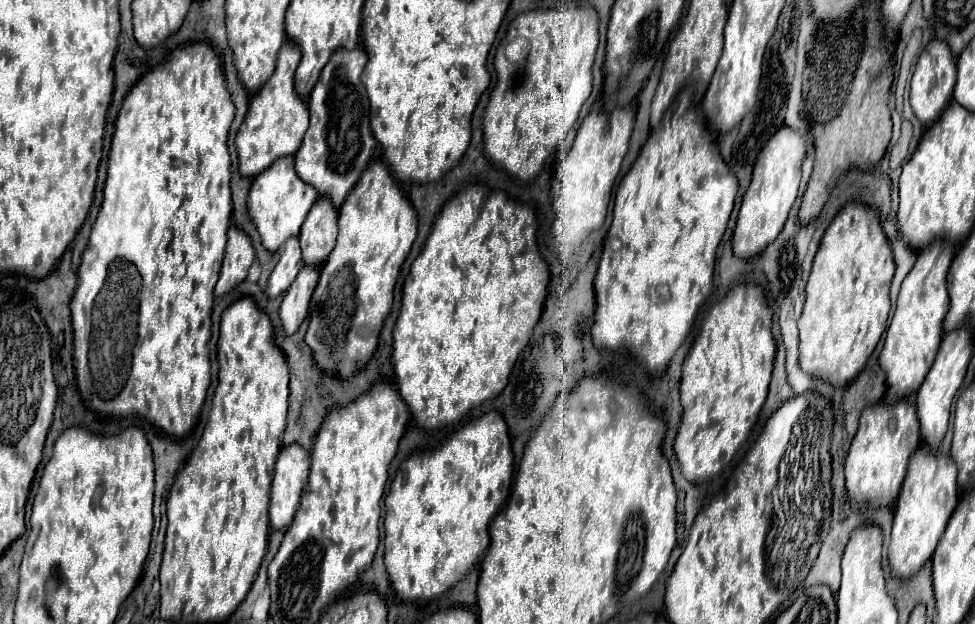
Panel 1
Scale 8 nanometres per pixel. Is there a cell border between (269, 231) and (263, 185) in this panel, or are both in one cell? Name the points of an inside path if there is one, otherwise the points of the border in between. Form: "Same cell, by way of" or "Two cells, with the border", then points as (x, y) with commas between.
Same cell, by way of (264, 225), (264, 214)

